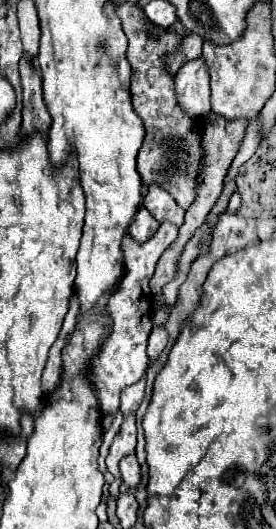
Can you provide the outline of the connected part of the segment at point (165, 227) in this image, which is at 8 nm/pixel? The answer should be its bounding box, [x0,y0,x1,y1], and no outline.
[87,224,179,414]

